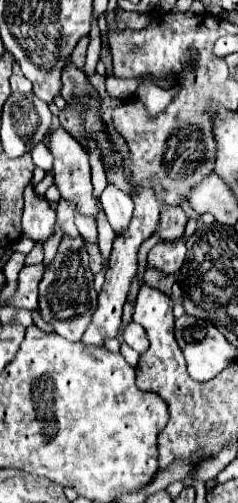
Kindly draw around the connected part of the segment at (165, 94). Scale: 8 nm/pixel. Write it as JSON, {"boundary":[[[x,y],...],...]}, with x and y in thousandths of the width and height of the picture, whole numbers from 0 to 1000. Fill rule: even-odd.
{"boundary":[[[613,165],[571,181],[571,193],[597,201],[597,209],[630,225],[630,233],[664,233],[714,209],[714,201],[731,201],[731,193],[744,191],[761,173],[761,167],[739,167],[714,177],[681,177],[681,173]]]}

